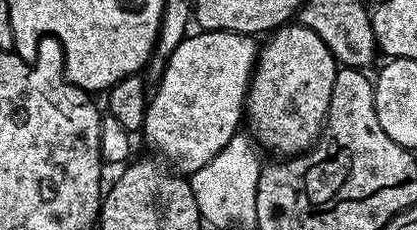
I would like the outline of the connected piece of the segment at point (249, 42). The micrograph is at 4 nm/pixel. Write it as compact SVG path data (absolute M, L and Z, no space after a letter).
M226 30L190 33L171 52L163 76L156 79L157 91L154 94L152 91L149 98L143 135L146 144L158 150L153 152L176 173L182 176L195 173L237 135L258 53L256 37Z

